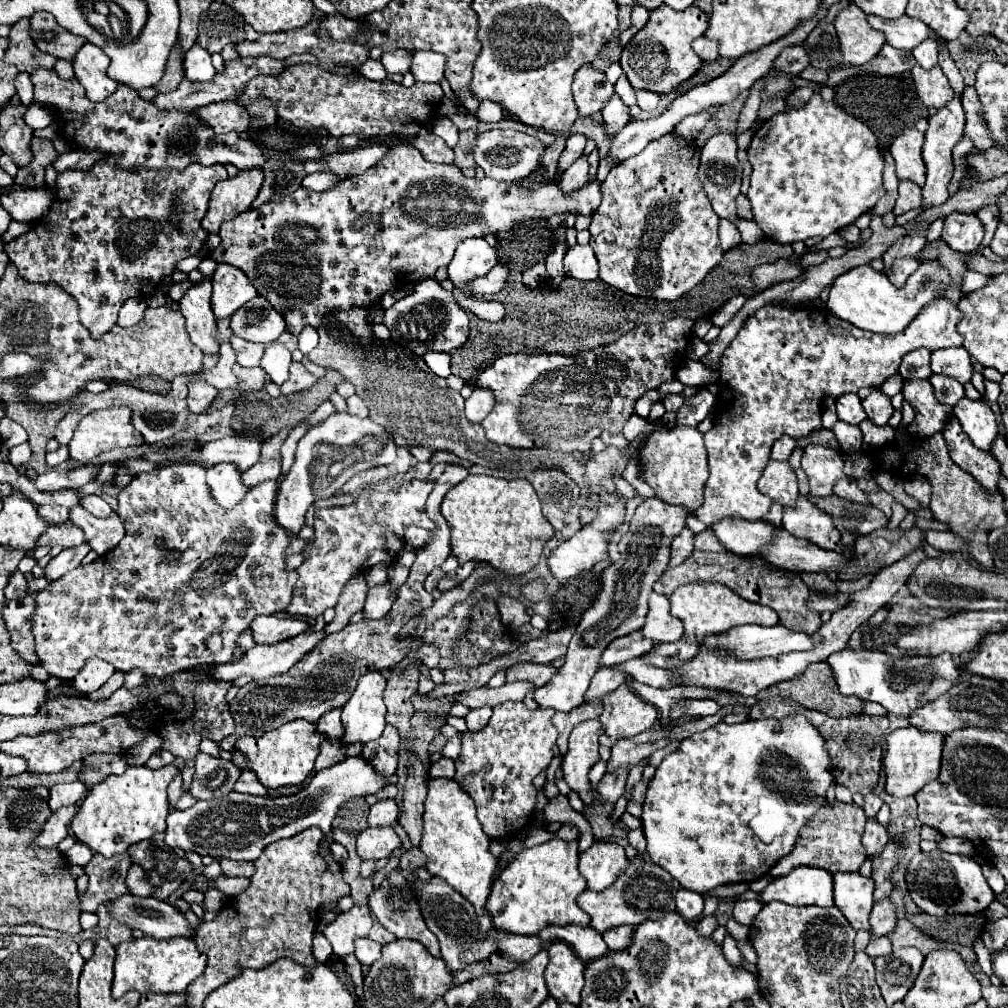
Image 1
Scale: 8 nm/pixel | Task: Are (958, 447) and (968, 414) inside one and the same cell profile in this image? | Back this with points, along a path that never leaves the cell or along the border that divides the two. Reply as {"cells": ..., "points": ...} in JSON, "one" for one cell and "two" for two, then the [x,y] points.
{"cells":"two","points":[[954,416],[959,419],[960,426],[963,427],[963,431],[967,433],[975,447],[985,451],[991,450]]}

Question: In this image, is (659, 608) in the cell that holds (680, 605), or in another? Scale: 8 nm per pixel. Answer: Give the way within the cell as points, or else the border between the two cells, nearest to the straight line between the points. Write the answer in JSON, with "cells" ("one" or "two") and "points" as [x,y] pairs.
{"cells":"two","points":[[656,644],[679,642],[684,635],[683,621],[681,621],[681,619],[679,619],[677,616],[671,615],[669,598]]}

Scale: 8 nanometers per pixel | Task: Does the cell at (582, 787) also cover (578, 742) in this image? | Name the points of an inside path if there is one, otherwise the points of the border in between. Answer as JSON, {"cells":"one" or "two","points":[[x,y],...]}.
{"cells":"one","points":[[580,765]]}

